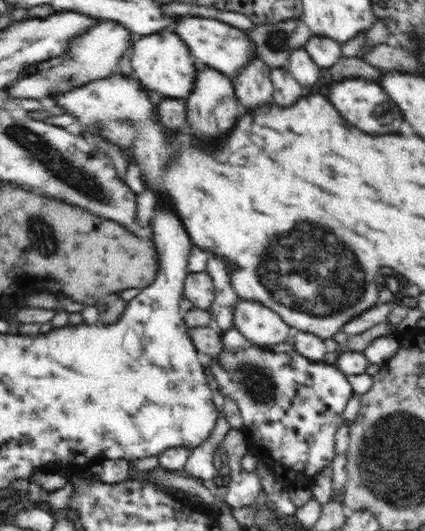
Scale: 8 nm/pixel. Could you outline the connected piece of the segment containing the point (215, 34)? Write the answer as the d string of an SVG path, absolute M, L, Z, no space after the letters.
M177 17L180 18L173 31L185 42L194 60L194 64L201 69L201 65L212 67L223 75L233 77L255 57L255 45L249 36L240 29L216 19L206 17Z

